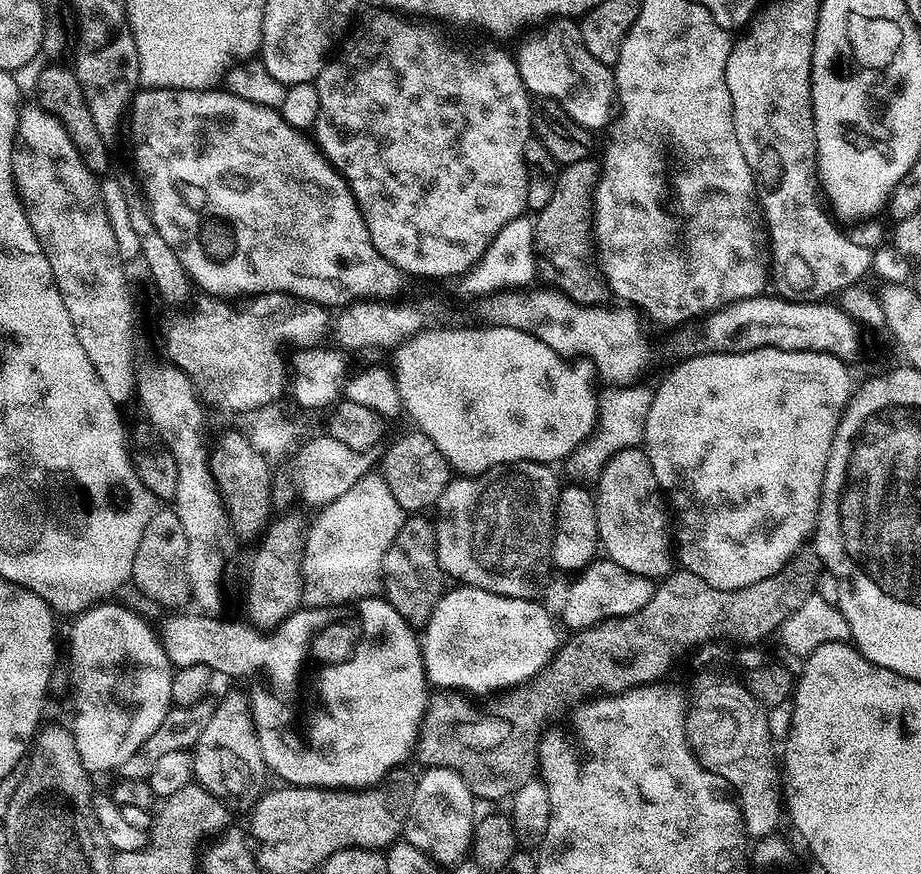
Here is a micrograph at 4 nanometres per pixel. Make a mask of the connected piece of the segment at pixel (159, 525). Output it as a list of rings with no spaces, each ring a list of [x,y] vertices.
[[[160,506],[156,513],[146,522],[146,531],[142,534],[142,542],[138,542],[138,554],[134,554],[131,583],[148,600],[168,608],[164,610],[180,610],[184,603],[189,603],[188,575],[186,574],[186,550],[188,539],[186,530],[182,530],[182,522],[178,518],[175,507]]]

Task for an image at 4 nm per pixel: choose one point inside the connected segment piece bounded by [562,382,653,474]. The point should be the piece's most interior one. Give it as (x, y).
(621, 411)

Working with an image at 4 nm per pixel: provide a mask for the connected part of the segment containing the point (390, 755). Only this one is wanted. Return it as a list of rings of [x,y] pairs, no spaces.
[[[369,598],[357,600],[351,606],[310,608],[296,611],[292,616],[281,622],[276,629],[263,634],[247,622],[234,624],[226,622],[224,618],[217,618],[212,614],[195,614],[196,616],[180,616],[184,614],[168,614],[158,629],[160,645],[168,655],[168,661],[173,669],[181,668],[187,664],[204,664],[211,668],[213,673],[224,676],[268,676],[268,692],[264,688],[251,689],[251,706],[253,720],[256,723],[258,740],[262,746],[262,756],[265,759],[267,771],[274,777],[281,776],[283,783],[297,788],[343,788],[359,790],[367,786],[376,786],[387,774],[390,768],[402,763],[407,756],[411,757],[416,743],[416,734],[424,716],[430,695],[430,683],[425,676],[424,658],[421,652],[421,637],[417,629],[407,624],[384,598]]]

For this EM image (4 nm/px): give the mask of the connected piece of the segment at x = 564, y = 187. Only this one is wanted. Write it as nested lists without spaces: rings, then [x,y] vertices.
[[[595,158],[575,160],[573,164],[563,165],[555,177],[550,202],[546,202],[544,209],[534,216],[534,243],[537,249],[543,255],[545,252],[549,262],[560,271],[559,291],[579,304],[604,304],[604,295],[607,297],[610,292],[604,273],[594,259],[594,193],[601,171],[601,161]]]

